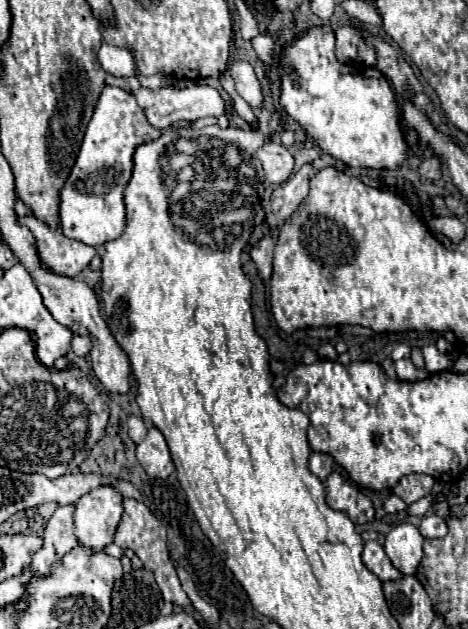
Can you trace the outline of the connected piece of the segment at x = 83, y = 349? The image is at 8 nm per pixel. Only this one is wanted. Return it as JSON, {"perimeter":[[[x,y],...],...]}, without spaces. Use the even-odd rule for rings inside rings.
{"perimeter":[[[80,335],[72,337],[72,351],[74,351],[78,357],[88,357],[90,349],[92,349],[92,343],[88,341],[88,337],[80,337]]]}

